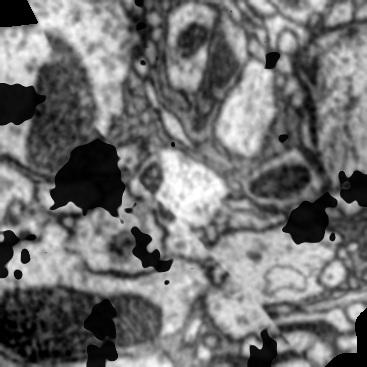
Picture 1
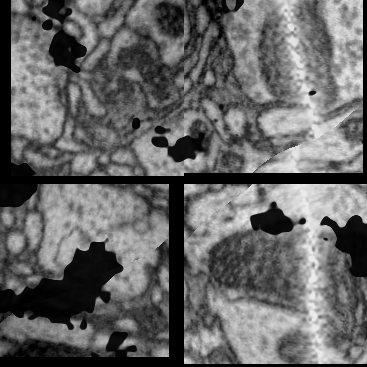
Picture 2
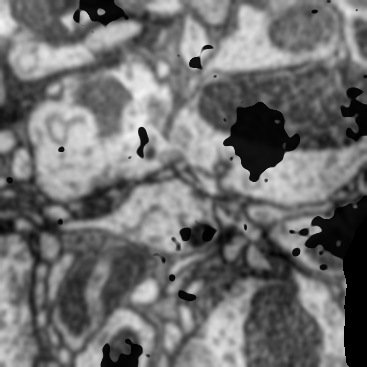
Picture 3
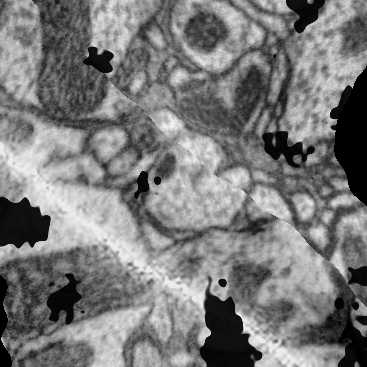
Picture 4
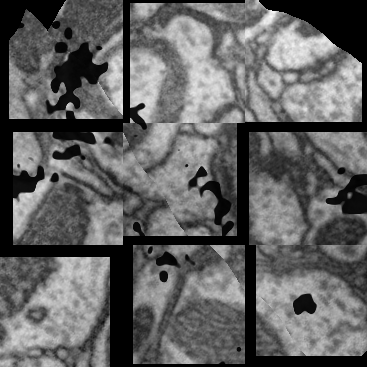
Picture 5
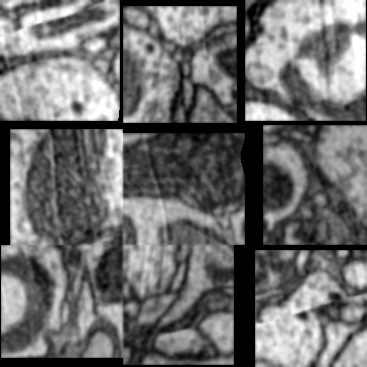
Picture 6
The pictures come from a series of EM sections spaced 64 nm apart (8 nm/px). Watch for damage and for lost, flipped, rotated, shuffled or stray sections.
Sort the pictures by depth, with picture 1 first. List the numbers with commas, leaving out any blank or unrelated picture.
1, 2, 3, 4, 6, 5

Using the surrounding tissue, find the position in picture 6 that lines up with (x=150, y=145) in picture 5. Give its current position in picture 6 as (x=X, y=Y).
(x=16, y=247)

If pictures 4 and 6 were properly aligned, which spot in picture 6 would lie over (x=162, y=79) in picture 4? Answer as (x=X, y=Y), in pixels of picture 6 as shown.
(x=319, y=238)

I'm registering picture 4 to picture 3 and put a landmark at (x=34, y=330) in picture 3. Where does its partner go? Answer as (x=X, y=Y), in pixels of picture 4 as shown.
(x=294, y=64)

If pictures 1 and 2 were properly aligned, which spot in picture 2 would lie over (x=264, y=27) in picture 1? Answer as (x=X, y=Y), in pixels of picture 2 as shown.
(x=97, y=19)

